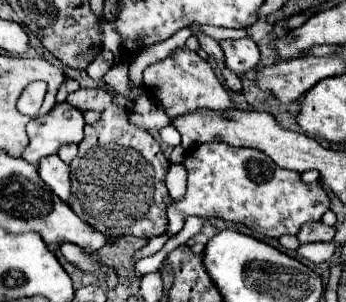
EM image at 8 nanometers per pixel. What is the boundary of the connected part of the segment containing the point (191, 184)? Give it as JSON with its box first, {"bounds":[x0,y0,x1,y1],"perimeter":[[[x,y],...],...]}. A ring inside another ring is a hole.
{"bounds":[134,140,330,260],"perimeter":[[[214,140],[212,144],[200,144],[191,152],[186,152],[184,166],[188,170],[188,190],[186,190],[184,198],[180,198],[168,206],[168,230],[158,238],[150,238],[148,244],[134,256],[134,260],[156,254],[166,244],[166,240],[170,236],[174,236],[182,230],[184,220],[188,216],[202,216],[202,218],[218,216],[224,220],[240,222],[264,236],[280,238],[282,234],[298,234],[302,224],[320,220],[322,214],[330,208],[330,200],[326,196],[326,190],[320,186],[320,182],[304,184],[300,180],[300,174],[296,174],[292,170],[278,168],[276,164],[272,164],[272,160],[268,160],[268,156],[264,156],[262,152],[256,152],[252,148],[234,148],[230,144],[220,144],[220,140]]]}

